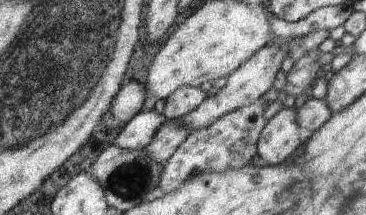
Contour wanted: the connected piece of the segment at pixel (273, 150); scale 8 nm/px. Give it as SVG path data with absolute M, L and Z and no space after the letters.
M283 107L262 131L258 155L268 166L284 164L303 145L304 139L305 133L297 123L297 111L294 107Z

